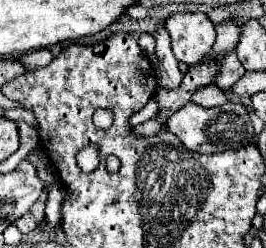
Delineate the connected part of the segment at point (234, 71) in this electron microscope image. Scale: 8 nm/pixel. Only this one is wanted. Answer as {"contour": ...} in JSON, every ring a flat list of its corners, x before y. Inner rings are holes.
{"contour":[[226,52,220,58,220,72,216,74,216,86,220,90,228,90,242,76,244,76,244,66,240,64,240,60,236,58,234,52]]}

